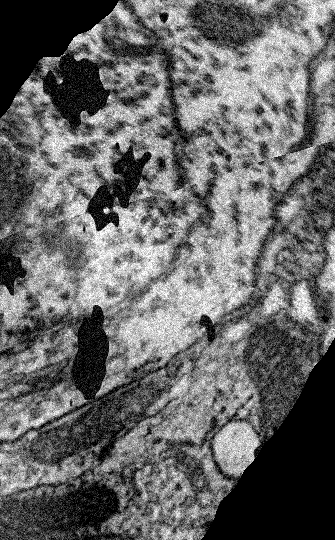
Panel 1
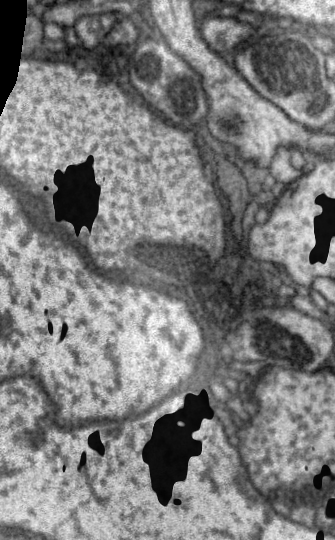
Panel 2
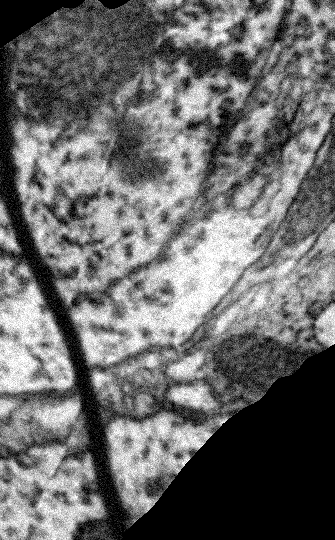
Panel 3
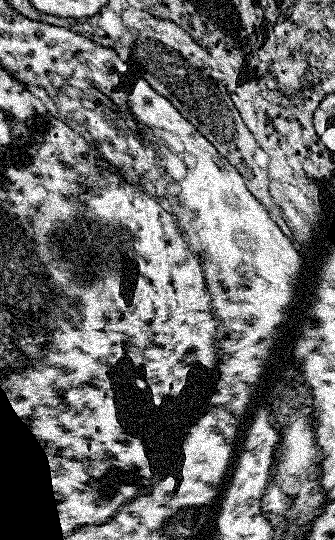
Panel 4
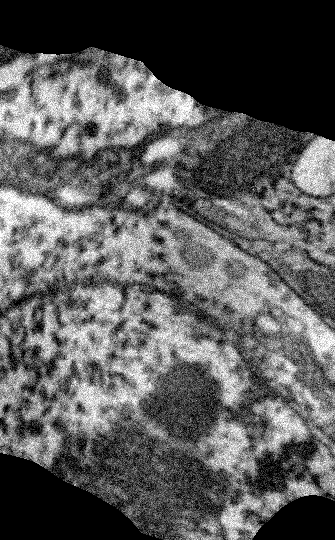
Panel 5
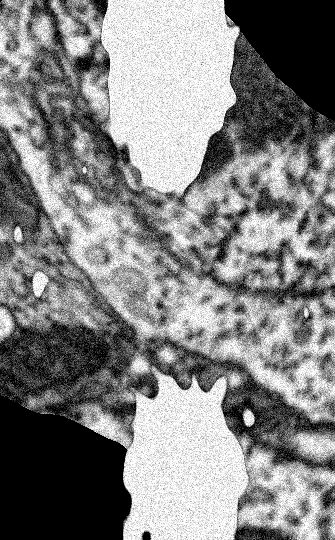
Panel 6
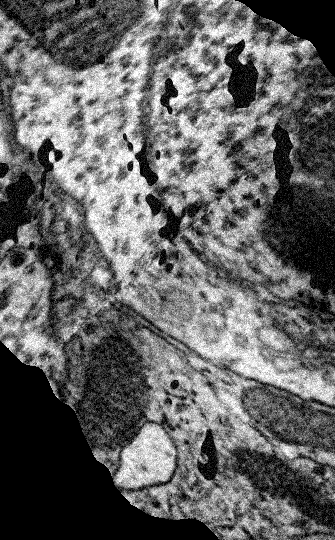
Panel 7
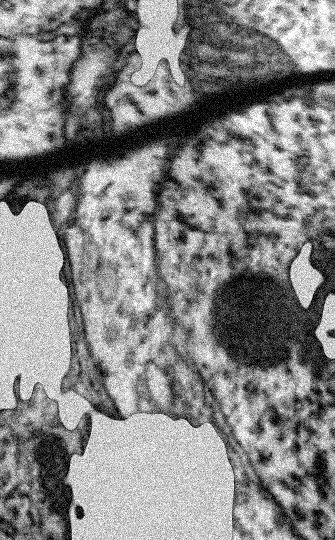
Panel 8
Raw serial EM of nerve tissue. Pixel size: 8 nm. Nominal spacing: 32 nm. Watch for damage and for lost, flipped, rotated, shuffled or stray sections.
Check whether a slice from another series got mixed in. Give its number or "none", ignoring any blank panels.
2

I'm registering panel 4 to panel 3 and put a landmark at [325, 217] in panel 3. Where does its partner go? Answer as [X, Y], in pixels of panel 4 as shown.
[227, 108]

